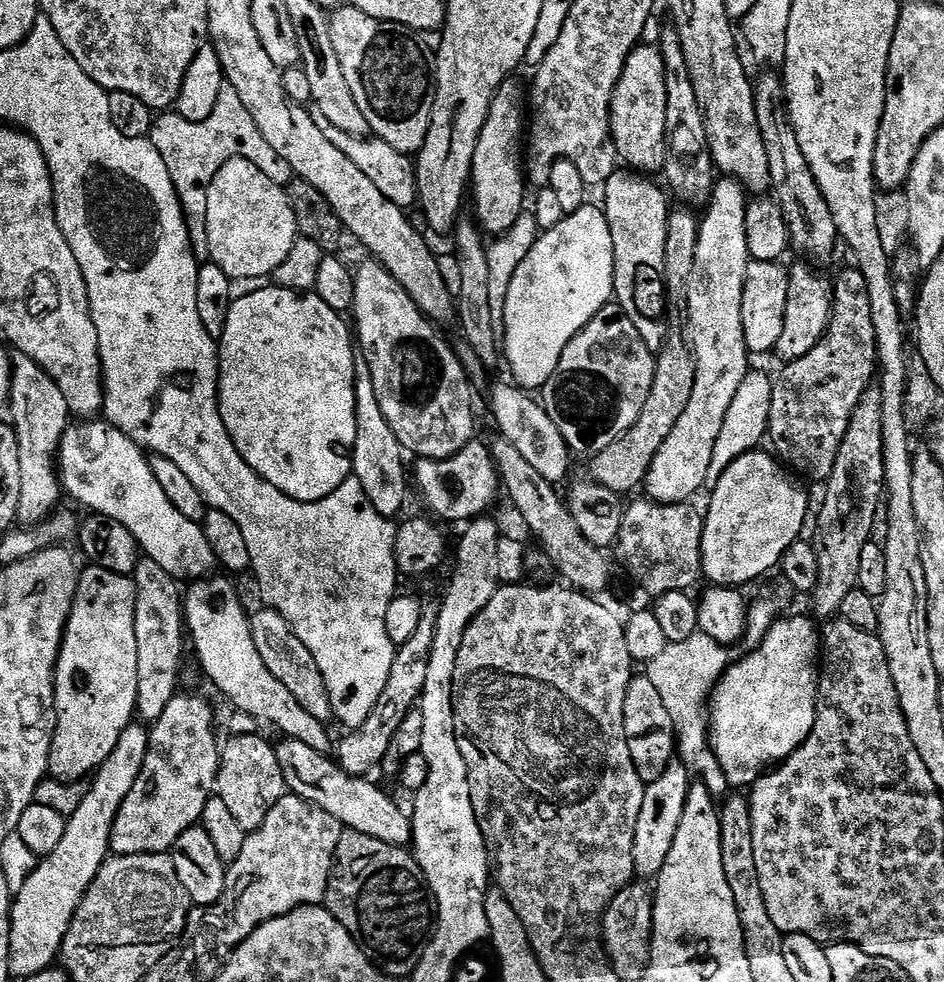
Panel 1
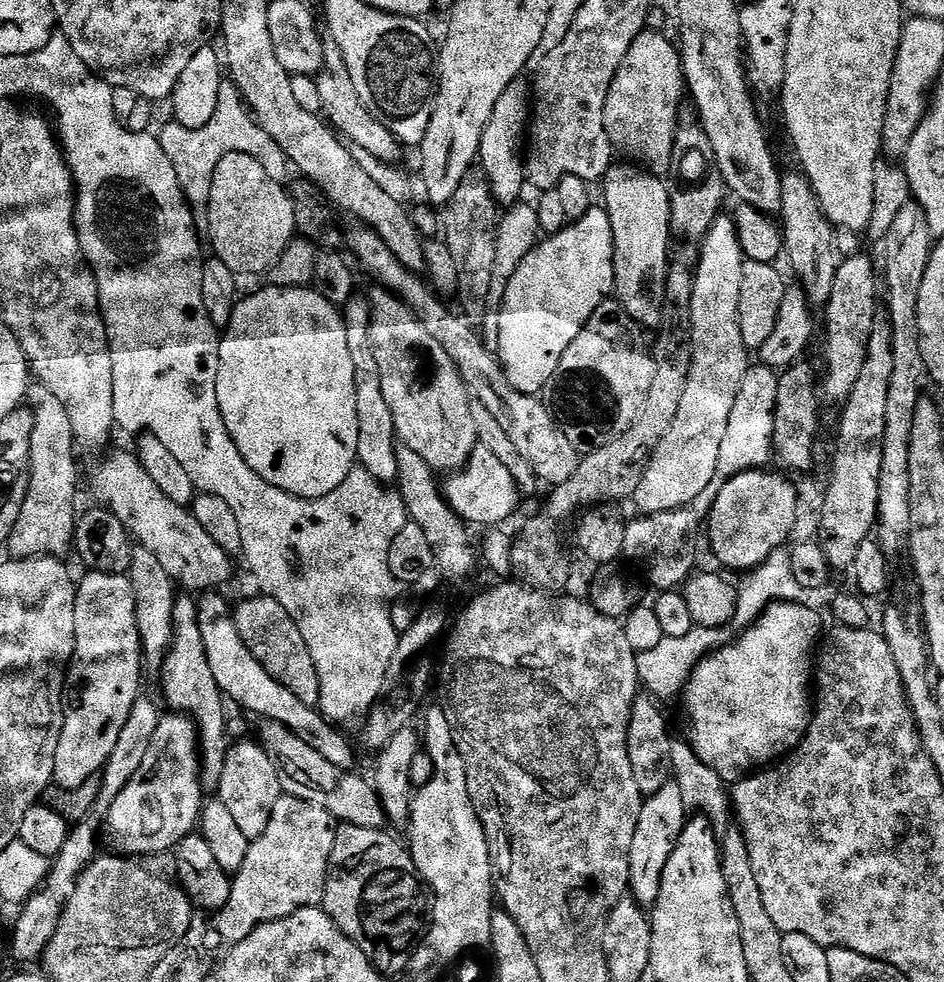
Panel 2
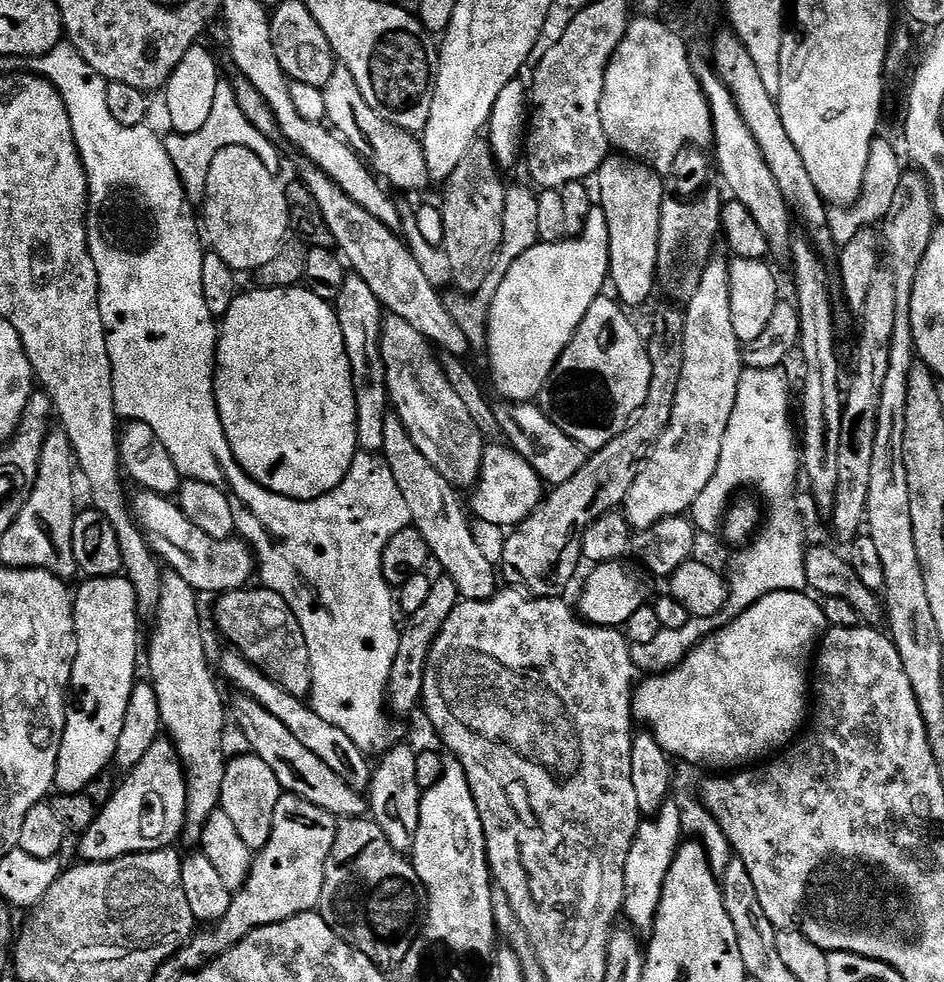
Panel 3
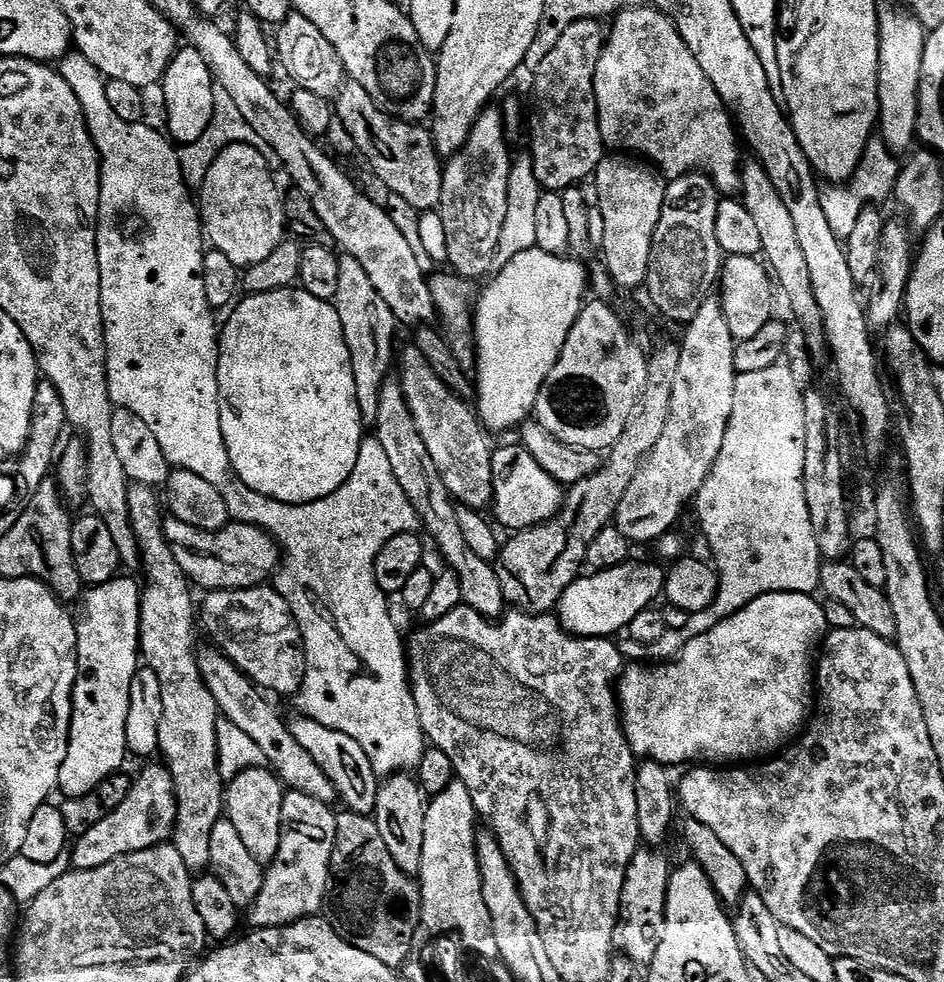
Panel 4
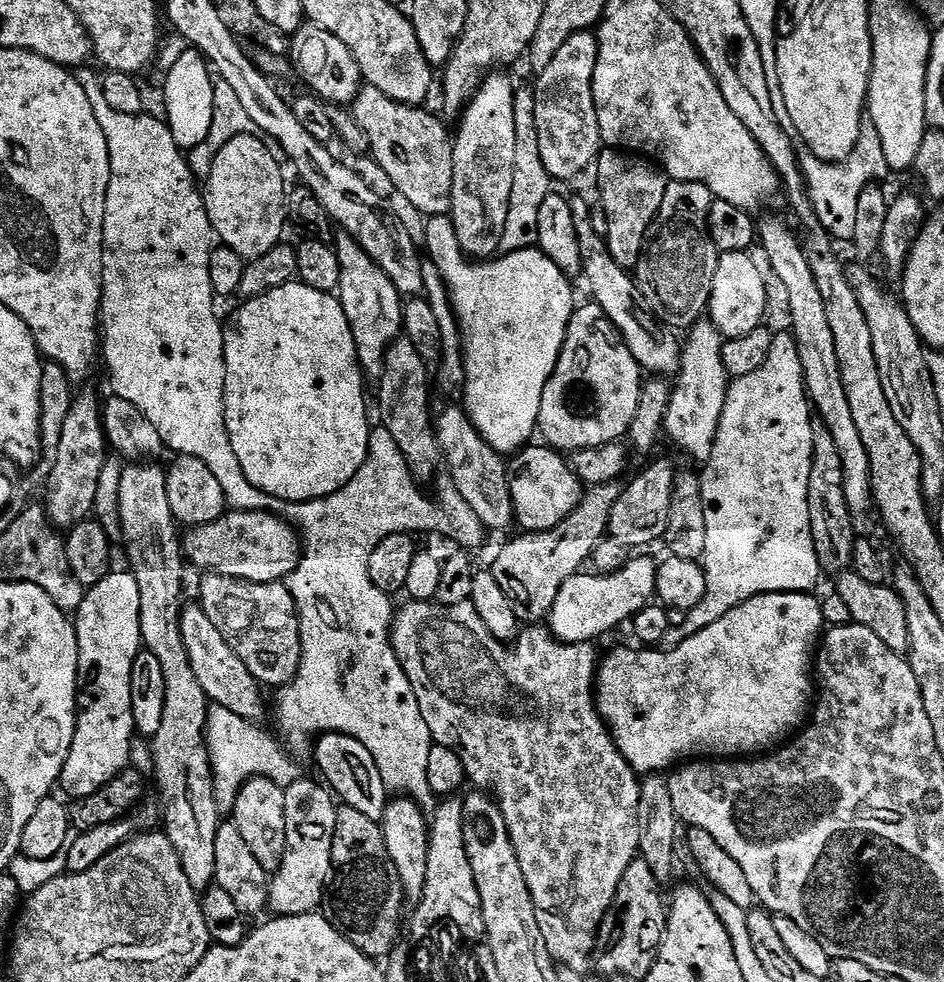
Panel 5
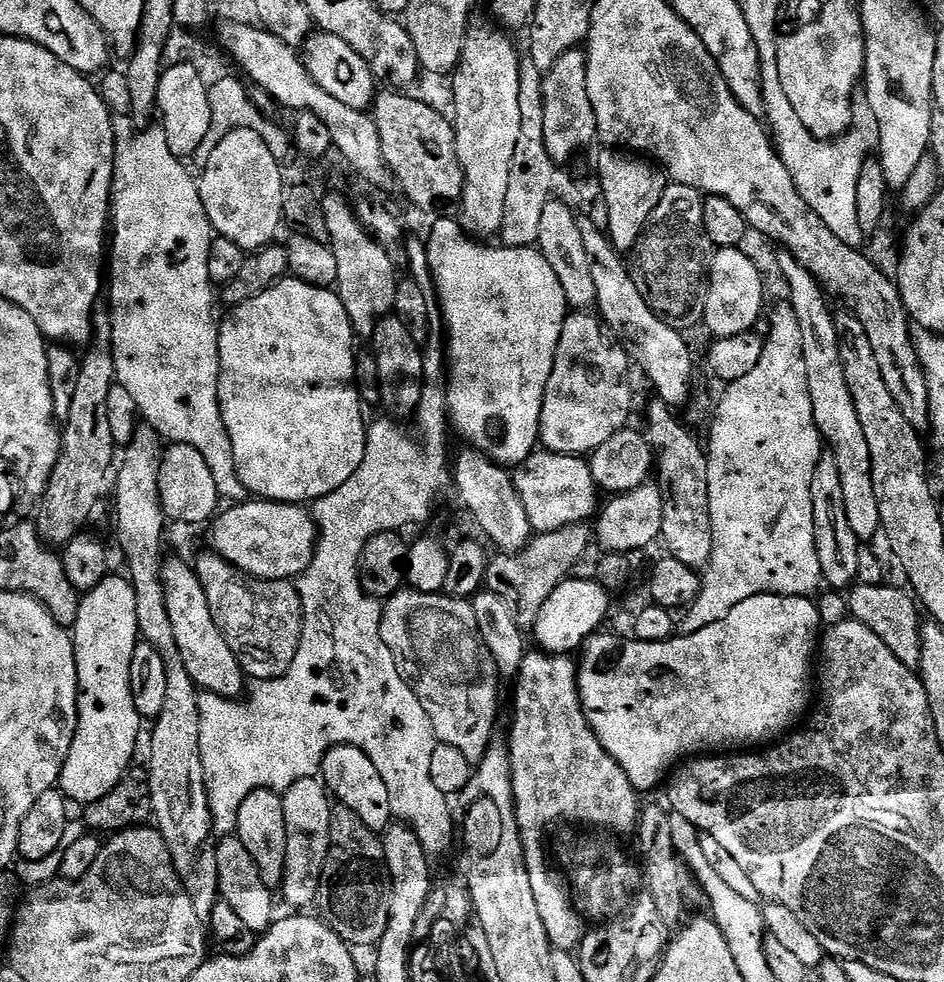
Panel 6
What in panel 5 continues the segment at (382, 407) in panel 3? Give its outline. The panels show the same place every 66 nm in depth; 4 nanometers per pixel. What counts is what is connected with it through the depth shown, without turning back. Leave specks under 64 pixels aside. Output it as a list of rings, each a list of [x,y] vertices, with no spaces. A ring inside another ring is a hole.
[[[337,231],[334,249],[341,267],[338,299],[350,322],[350,334],[354,334],[354,346],[358,354],[360,371],[369,381],[376,382],[383,372],[384,355],[388,347],[401,335],[404,322],[404,304],[399,291],[382,269],[358,246],[353,236]]]

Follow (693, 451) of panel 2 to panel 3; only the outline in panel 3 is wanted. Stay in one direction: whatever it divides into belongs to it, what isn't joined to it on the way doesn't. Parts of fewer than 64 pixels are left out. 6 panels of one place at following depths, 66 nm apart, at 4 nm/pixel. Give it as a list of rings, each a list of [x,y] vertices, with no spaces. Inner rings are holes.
[[[709,259],[702,274],[702,282],[698,282],[698,290],[694,290],[694,298],[686,302],[682,378],[678,378],[678,394],[674,394],[670,422],[637,468],[634,486],[630,486],[630,494],[626,494],[622,505],[622,514],[634,530],[649,528],[671,516],[685,515],[698,494],[706,490],[706,482],[714,478],[714,470],[718,470],[718,458],[722,458],[722,438],[726,438],[726,426],[730,426],[730,414],[734,414],[738,382],[745,366],[740,339],[738,334],[734,334],[734,322],[730,322],[729,261],[716,259]]]

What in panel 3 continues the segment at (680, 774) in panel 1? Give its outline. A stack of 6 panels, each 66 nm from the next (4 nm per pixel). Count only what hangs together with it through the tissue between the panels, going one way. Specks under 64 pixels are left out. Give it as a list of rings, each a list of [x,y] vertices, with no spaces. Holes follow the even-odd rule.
[[[669,798],[655,816],[641,819],[640,828],[630,846],[630,854],[626,854],[626,878],[624,879],[623,915],[628,916],[627,923],[637,933],[651,933],[656,926],[656,915],[658,906],[662,902],[666,874],[674,862],[683,836],[680,807],[676,805],[675,799]]]

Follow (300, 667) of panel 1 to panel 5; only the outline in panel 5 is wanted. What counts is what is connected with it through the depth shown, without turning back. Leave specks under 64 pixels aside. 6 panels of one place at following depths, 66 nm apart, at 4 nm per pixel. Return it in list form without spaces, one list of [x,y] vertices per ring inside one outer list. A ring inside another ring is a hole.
[[[211,574],[203,579],[198,603],[206,610],[206,618],[214,622],[214,630],[219,630],[222,638],[226,638],[226,646],[242,658],[246,670],[250,670],[261,686],[279,690],[290,684],[300,669],[302,646],[300,619],[287,583],[255,584]]]

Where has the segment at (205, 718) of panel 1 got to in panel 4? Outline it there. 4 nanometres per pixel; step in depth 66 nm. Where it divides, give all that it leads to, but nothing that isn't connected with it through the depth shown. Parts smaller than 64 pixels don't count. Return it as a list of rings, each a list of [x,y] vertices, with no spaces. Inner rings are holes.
[[[152,762],[149,768],[144,768],[132,782],[132,788],[126,794],[126,798],[118,805],[116,811],[106,814],[102,822],[90,826],[86,834],[75,837],[70,848],[70,864],[73,869],[94,870],[98,866],[106,866],[106,862],[114,862],[122,854],[134,854],[138,850],[150,850],[154,846],[165,843],[172,835],[172,829],[176,827],[176,795],[174,794],[174,782],[170,770],[163,763]]]

